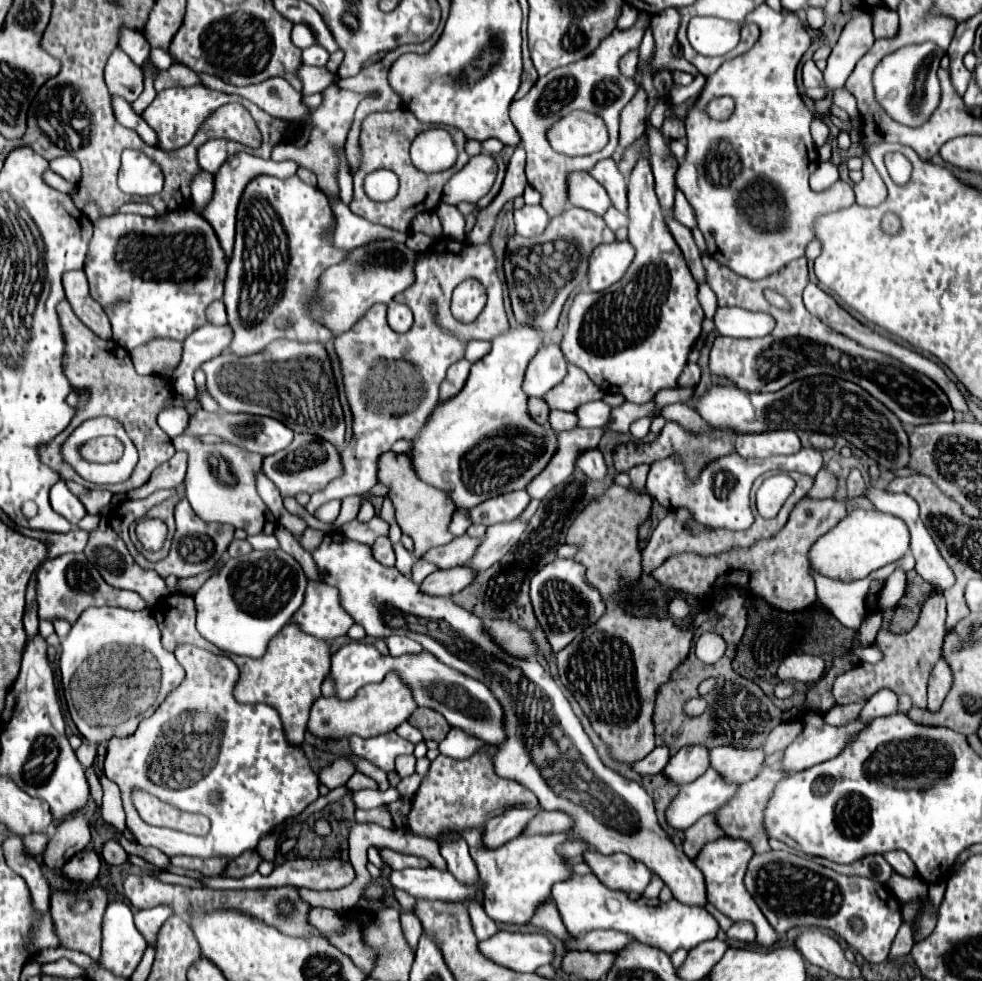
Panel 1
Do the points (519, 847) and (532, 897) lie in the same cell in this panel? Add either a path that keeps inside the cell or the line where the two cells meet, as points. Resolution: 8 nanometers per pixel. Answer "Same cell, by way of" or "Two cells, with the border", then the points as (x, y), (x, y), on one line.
Same cell, by way of (521, 871)

